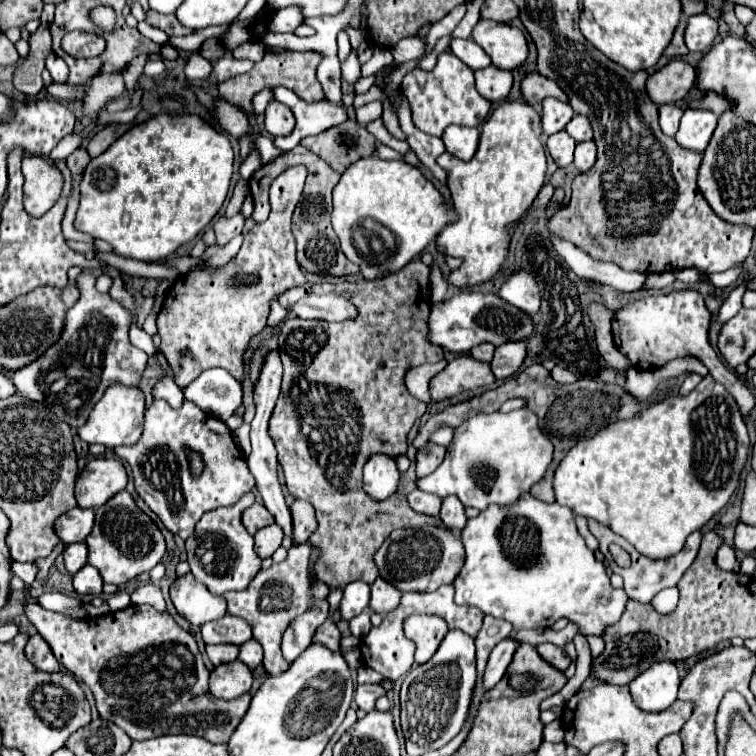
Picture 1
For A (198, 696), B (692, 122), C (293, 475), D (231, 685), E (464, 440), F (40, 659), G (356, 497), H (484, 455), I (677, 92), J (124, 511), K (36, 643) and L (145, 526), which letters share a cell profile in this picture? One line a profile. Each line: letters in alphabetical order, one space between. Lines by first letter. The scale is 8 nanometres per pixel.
A
B
C G
D
E H
F K
I
J L

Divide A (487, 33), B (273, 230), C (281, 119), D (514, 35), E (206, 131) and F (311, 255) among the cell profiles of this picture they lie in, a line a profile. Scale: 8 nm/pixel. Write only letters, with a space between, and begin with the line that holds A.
A D
B
C
E
F

